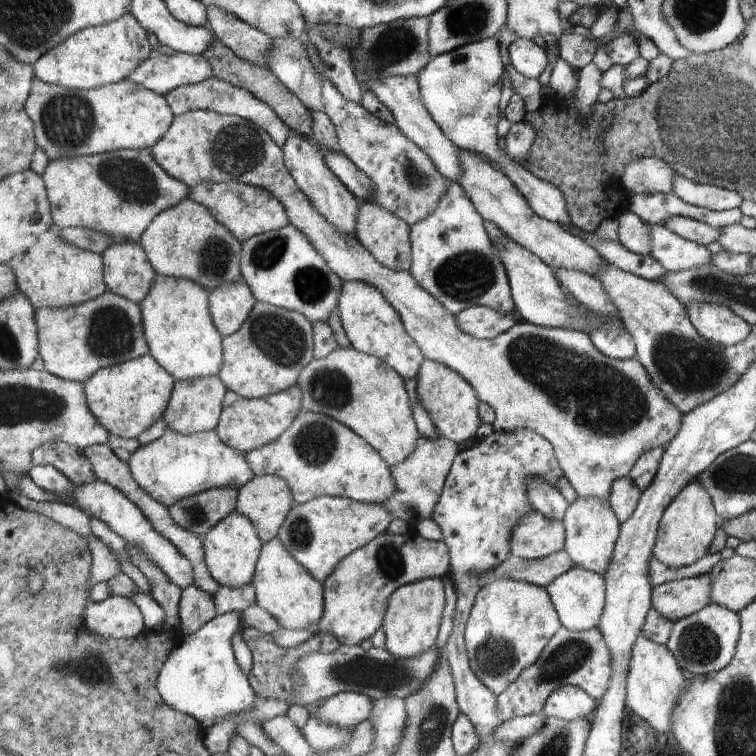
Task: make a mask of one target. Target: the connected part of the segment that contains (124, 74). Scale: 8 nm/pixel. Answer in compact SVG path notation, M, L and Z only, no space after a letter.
M133 13L109 25L87 27L46 52L34 65L37 79L68 89L98 89L125 81L142 65L153 50L150 38Z

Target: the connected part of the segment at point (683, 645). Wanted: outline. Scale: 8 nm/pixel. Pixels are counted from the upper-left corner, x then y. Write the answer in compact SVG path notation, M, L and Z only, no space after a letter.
M710 602L701 610L673 622L669 638L664 645L681 670L707 675L727 666L733 656L739 631L738 613Z

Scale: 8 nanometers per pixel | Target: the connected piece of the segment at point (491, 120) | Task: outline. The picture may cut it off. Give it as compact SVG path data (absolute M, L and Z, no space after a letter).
M498 36L469 43L433 57L427 66L418 72L421 98L441 130L460 149L486 157L501 172L504 172L519 192L529 201L533 210L547 220L574 225L570 219L564 194L554 184L540 179L517 162L505 150L497 146L499 102L504 89L506 66L500 54Z

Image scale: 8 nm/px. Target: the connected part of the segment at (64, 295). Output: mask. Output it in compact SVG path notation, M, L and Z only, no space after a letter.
M53 225L26 253L14 256L8 263L17 277L18 288L36 309L77 306L105 294L106 284L103 255L79 248L67 242L58 225Z

